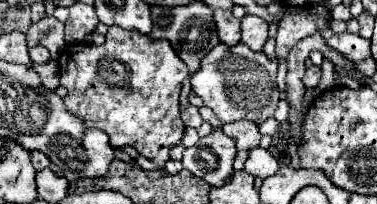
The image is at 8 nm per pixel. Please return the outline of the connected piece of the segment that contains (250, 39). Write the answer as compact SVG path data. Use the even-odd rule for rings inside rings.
M245 16L241 20L241 30L243 30L243 42L253 50L253 52L263 52L263 46L267 42L267 32L269 24L259 18L259 16Z

